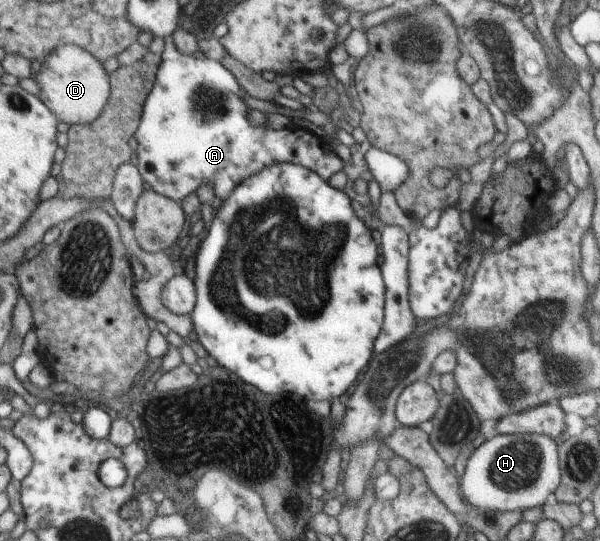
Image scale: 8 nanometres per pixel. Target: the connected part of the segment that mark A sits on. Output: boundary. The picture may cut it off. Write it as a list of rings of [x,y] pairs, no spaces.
[[[172,35],[164,41],[156,80],[144,101],[140,122],[134,133],[138,143],[136,168],[151,189],[173,201],[181,202],[204,181],[211,181],[214,193],[223,201],[239,182],[271,164],[299,164],[327,181],[331,175],[343,169],[345,163],[321,136],[312,135],[305,128],[295,125],[276,131],[251,122],[253,113],[241,100],[243,92],[246,92],[238,86],[233,74],[220,61],[205,57],[195,59],[179,53],[173,44]]]

